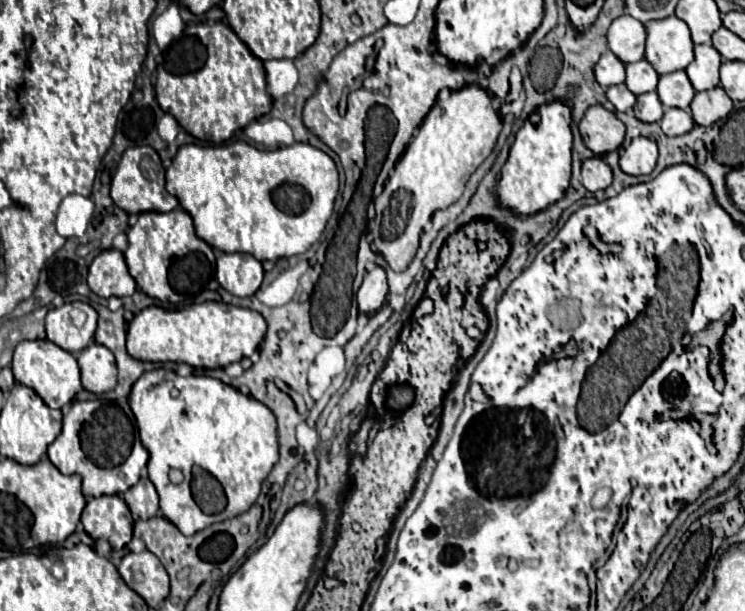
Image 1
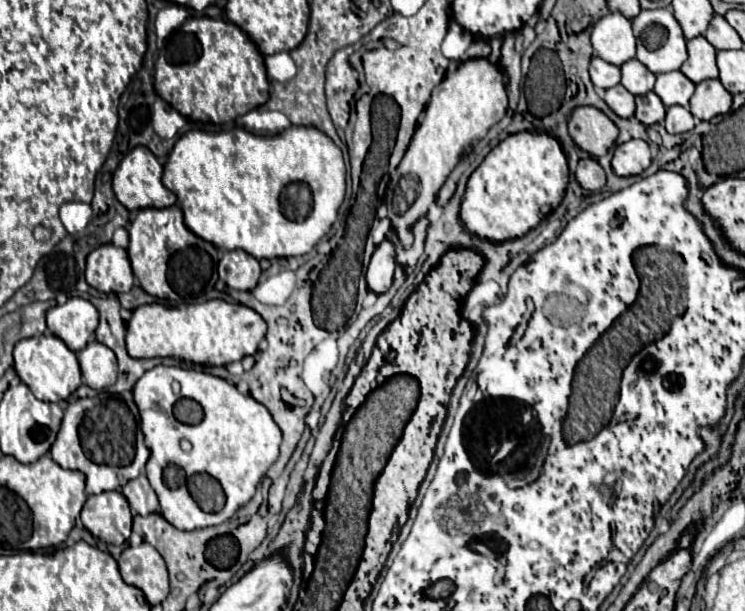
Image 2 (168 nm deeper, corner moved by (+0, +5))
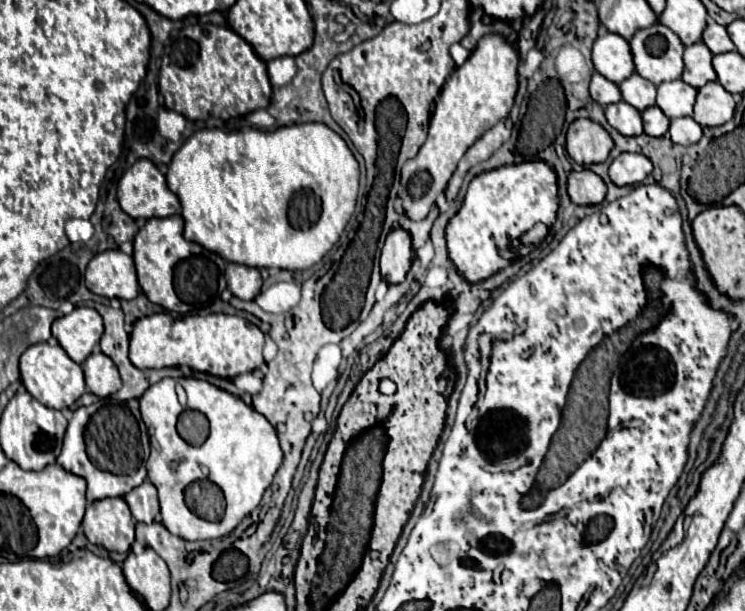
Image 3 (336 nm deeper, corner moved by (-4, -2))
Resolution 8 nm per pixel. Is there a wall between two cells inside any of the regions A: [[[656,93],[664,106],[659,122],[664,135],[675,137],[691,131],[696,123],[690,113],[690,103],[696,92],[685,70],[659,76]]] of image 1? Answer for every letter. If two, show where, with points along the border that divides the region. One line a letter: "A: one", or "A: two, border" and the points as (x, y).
A: two, border (664, 108), (677, 107), (689, 112)

